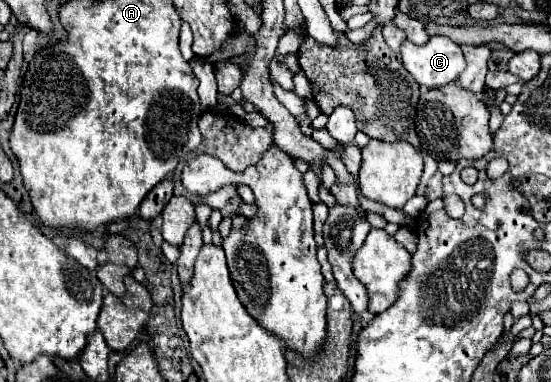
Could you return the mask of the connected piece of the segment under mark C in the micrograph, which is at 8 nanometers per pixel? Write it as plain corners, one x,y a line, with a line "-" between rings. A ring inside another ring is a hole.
430,37
422,47
406,41
402,45
400,61
424,87
444,87
454,83
466,65
460,45
448,37

